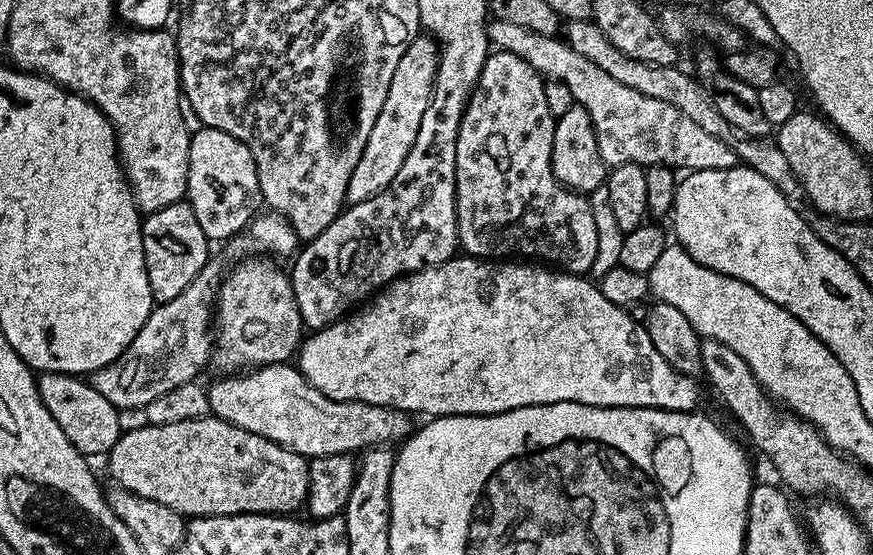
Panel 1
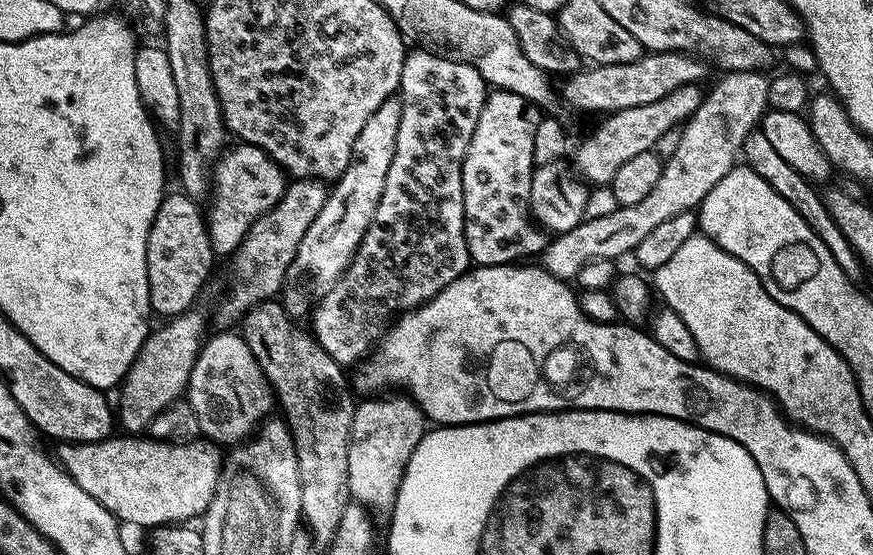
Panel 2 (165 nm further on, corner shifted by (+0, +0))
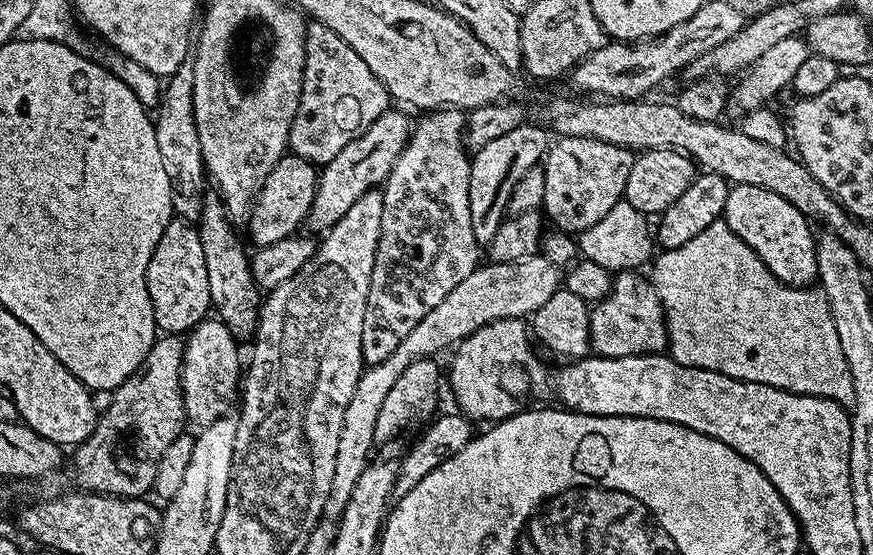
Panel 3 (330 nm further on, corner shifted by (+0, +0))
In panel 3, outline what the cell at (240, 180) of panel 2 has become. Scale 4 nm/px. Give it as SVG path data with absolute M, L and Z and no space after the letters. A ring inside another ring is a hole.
M285 154L276 163L274 170L270 170L264 183L260 185L250 209L253 245L263 246L278 242L282 238L293 235L307 221L308 212L314 202L317 179L317 165L311 164L301 156Z

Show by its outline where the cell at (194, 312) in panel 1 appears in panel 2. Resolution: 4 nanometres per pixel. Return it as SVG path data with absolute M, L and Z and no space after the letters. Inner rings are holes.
M296 180L293 184L291 181L279 202L252 223L246 238L230 257L232 285L220 308L221 318L228 323L225 325L232 326L235 320L237 323L254 305L281 295L287 267L294 261L294 254L306 230L310 230L310 222L318 218L318 210L322 210L328 194L329 189L323 188L316 180Z

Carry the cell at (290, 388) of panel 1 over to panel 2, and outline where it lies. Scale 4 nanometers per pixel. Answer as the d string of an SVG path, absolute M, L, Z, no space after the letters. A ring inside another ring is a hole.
M232 330L224 331L228 332L220 332L217 336L212 334L205 339L188 379L186 399L194 414L198 414L201 433L221 446L232 446L248 440L257 431L258 425L269 415L267 412L271 410L272 404L274 408L274 393L243 335L236 333L235 336Z

